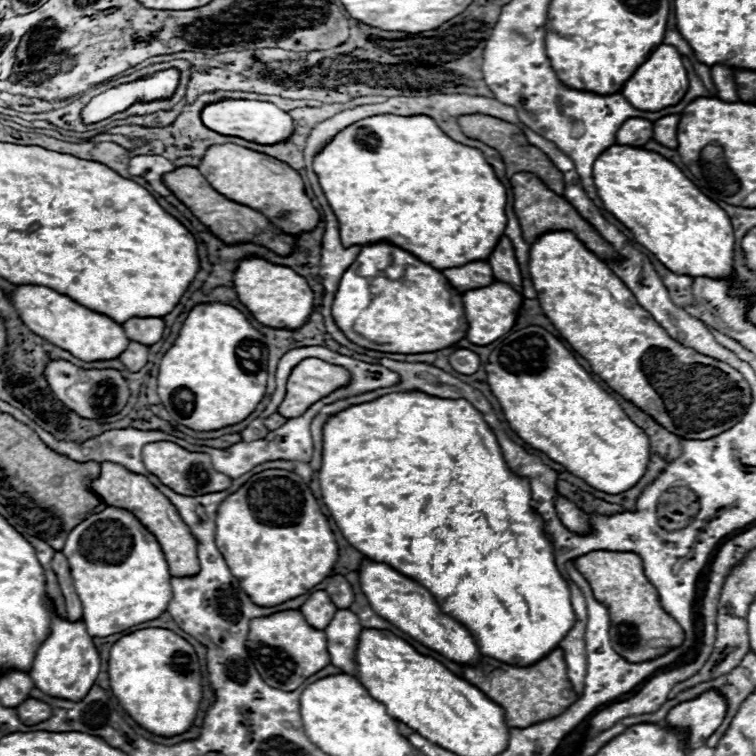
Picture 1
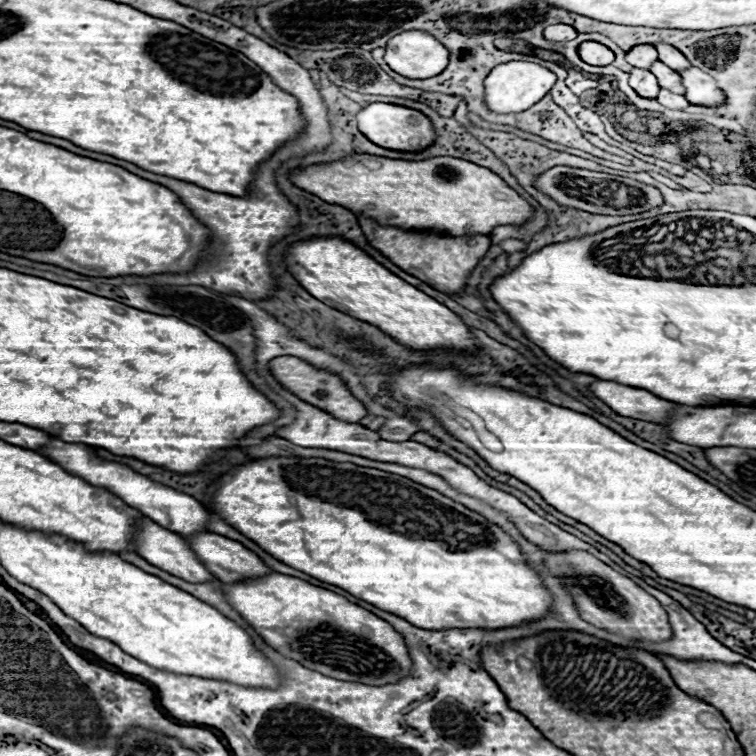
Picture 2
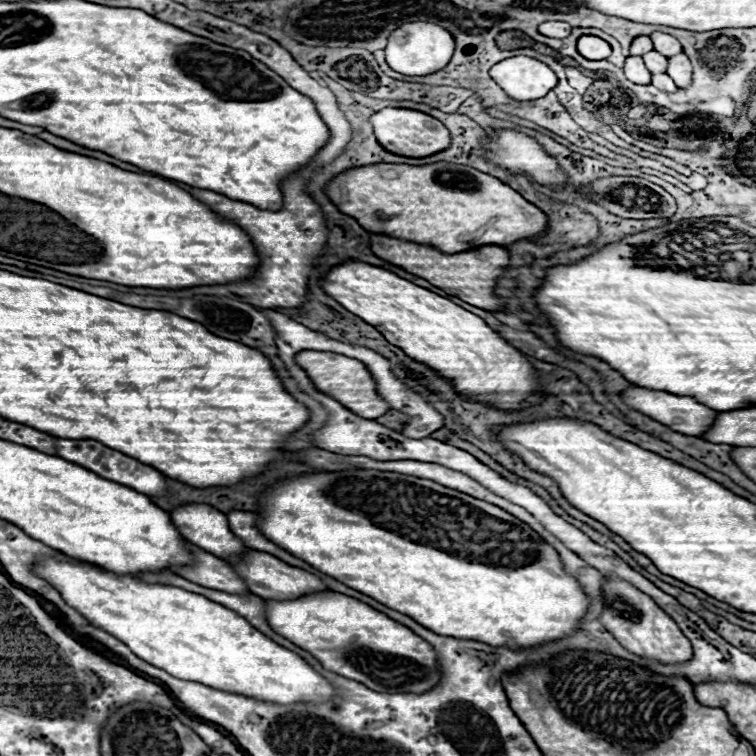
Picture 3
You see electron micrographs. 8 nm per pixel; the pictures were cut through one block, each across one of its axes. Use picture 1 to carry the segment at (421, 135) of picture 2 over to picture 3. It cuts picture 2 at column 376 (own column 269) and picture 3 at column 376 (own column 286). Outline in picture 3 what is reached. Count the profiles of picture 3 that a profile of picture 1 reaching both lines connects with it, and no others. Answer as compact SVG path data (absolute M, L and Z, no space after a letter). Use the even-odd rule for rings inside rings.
M384 108L384 110L376 112L370 118L370 122L372 122L372 128L374 128L378 142L386 150L390 150L392 154L398 154L398 156L428 158L428 156L434 156L450 146L450 132L446 130L446 126L440 120L436 120L424 112L418 112L418 110Z

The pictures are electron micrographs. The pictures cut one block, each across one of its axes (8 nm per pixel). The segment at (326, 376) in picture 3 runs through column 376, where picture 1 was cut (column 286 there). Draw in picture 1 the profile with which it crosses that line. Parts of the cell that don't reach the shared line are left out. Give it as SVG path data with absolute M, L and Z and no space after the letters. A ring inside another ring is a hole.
M306 358L292 370L288 378L286 396L278 408L278 414L284 418L304 414L308 406L322 400L326 394L332 394L336 388L348 386L350 380L352 378L346 368L318 358Z

